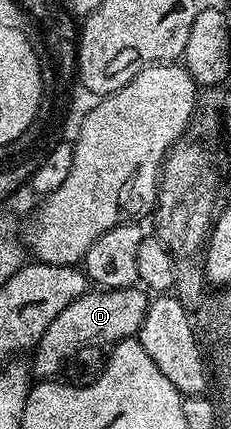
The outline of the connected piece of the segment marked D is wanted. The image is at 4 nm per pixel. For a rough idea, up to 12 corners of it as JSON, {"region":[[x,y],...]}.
{"region":[[88,290],[34,345],[33,375],[57,372],[89,344],[137,337],[147,293]]}

